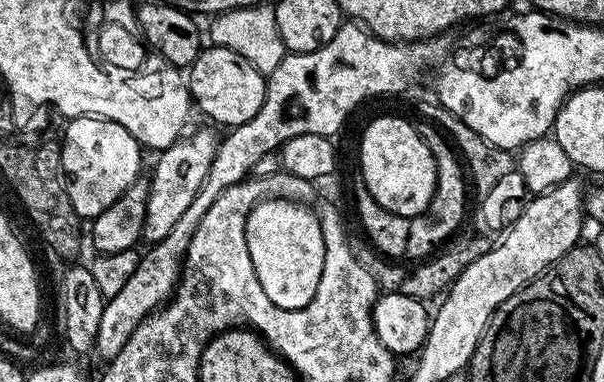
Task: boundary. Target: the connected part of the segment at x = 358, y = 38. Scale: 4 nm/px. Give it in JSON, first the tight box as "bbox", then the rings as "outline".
{"bbox":[97,21,439,361],"outline":[[[346,21],[322,48],[314,52],[287,53],[280,65],[269,72],[260,113],[256,113],[252,121],[244,121],[244,125],[229,128],[226,135],[221,136],[216,157],[212,157],[212,169],[208,169],[208,177],[204,177],[204,185],[200,185],[196,197],[192,197],[192,205],[184,209],[180,221],[172,225],[172,233],[147,246],[150,248],[141,252],[136,270],[132,277],[128,277],[124,289],[120,289],[116,297],[105,300],[103,316],[100,318],[97,354],[102,354],[106,361],[113,359],[120,353],[120,349],[124,349],[128,337],[132,337],[143,319],[163,306],[173,295],[182,271],[188,241],[192,239],[192,233],[204,213],[212,207],[212,201],[216,201],[224,189],[247,178],[260,157],[277,152],[292,137],[304,133],[337,136],[336,133],[345,125],[346,118],[365,99],[370,99],[373,95],[398,95],[401,91],[408,90],[417,81],[426,63],[433,64],[439,58],[438,47],[434,43],[437,42],[388,43],[371,35],[357,22]]]}

